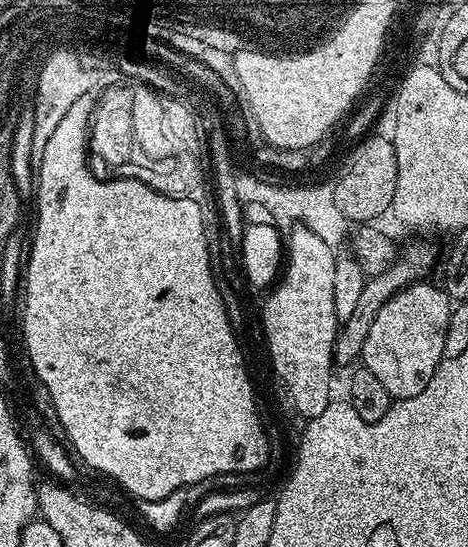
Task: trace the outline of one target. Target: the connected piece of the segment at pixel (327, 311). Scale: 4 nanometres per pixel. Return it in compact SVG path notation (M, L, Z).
M296 223L291 226L293 228L286 233L286 264L282 269L282 276L275 282L274 288L269 292L268 298L264 301L264 341L268 344L268 357L272 360L272 369L280 376L280 381L285 385L286 396L294 403L297 411L307 419L322 415L322 411L326 411L329 401L333 400L332 393L332 369L334 370L334 354L336 352L336 334L338 332L338 322L334 311L334 273L335 263L338 258L338 253L333 246L320 239L314 231L308 229L308 226L301 223Z

